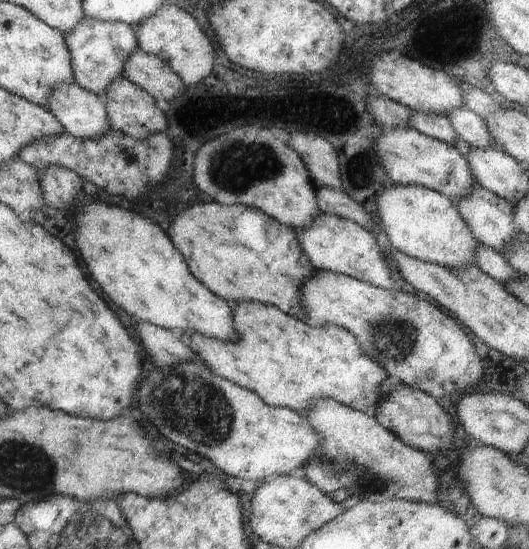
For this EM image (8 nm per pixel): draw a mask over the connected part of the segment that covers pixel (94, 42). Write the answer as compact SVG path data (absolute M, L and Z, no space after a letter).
M84 17L76 28L63 32L67 47L70 49L74 80L85 89L103 97L111 82L125 76L125 63L140 47L135 30L123 22L103 22L97 18Z

